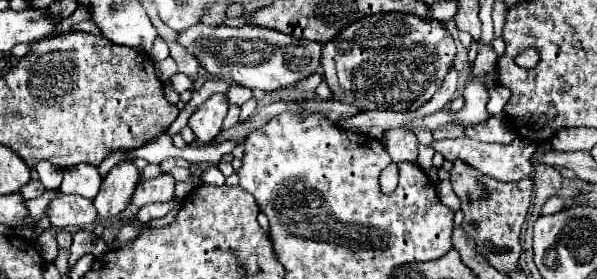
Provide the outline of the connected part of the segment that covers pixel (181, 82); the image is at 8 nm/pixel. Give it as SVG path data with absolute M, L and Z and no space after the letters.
M177 72L177 74L173 74L173 78L171 78L171 86L173 86L175 92L181 94L181 92L185 92L185 90L193 90L193 80L191 80L189 76Z

